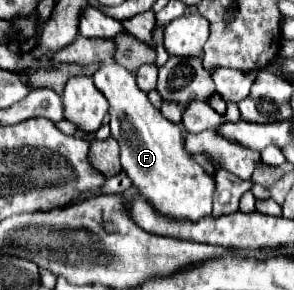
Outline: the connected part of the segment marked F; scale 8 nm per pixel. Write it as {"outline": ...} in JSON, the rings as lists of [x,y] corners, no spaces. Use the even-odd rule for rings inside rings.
{"outline":[[[114,61],[102,63],[92,77],[110,103],[110,129],[112,137],[120,143],[122,169],[140,189],[142,197],[146,197],[154,209],[168,217],[196,221],[210,215],[216,183],[180,145],[180,125],[162,117],[146,93],[138,89],[134,73],[122,65]]]}

